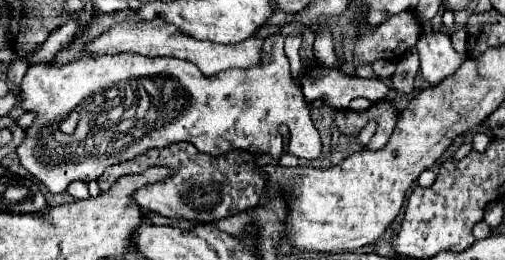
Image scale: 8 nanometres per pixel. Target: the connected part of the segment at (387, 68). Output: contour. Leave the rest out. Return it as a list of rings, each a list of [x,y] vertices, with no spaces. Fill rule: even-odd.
[[[377,61],[377,63],[373,63],[373,71],[375,71],[377,77],[389,79],[393,75],[393,71],[395,71],[395,63],[391,63],[391,61]]]

